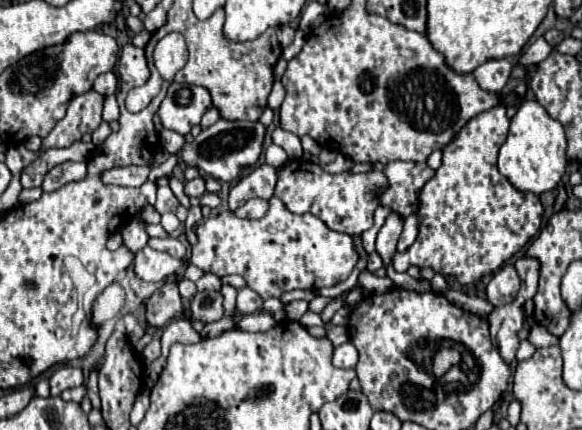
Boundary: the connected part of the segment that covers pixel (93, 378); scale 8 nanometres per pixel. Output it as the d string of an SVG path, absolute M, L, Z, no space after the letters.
M96 367L90 369L88 381L86 381L86 389L88 389L88 397L90 397L92 405L94 405L96 409L100 409L100 397L98 397L98 369L96 369Z

